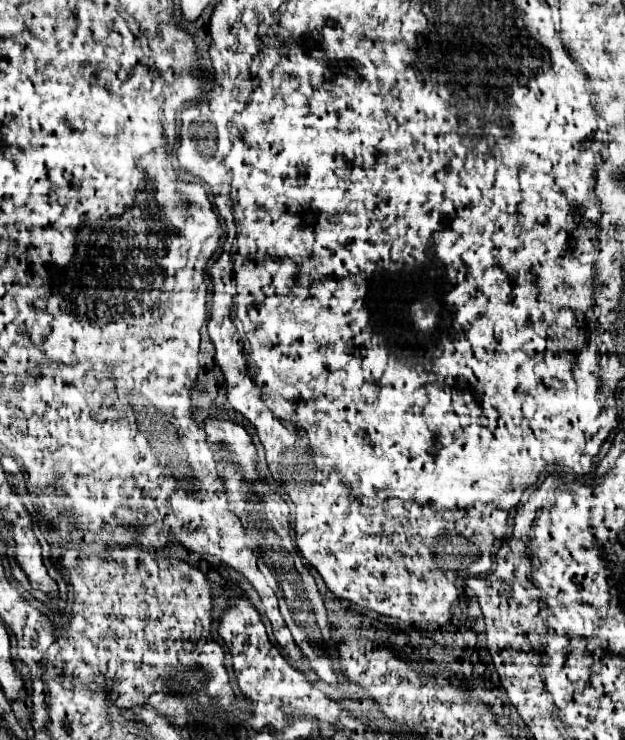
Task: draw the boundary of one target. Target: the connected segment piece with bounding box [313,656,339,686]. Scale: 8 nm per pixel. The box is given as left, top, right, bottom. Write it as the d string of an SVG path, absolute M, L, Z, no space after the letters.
M329 656L319 658L319 664L315 664L313 668L315 668L315 672L317 672L317 676L319 676L321 680L325 680L325 682L329 682L329 684L333 684L333 686L339 684L337 674L331 670L331 658L329 658Z

